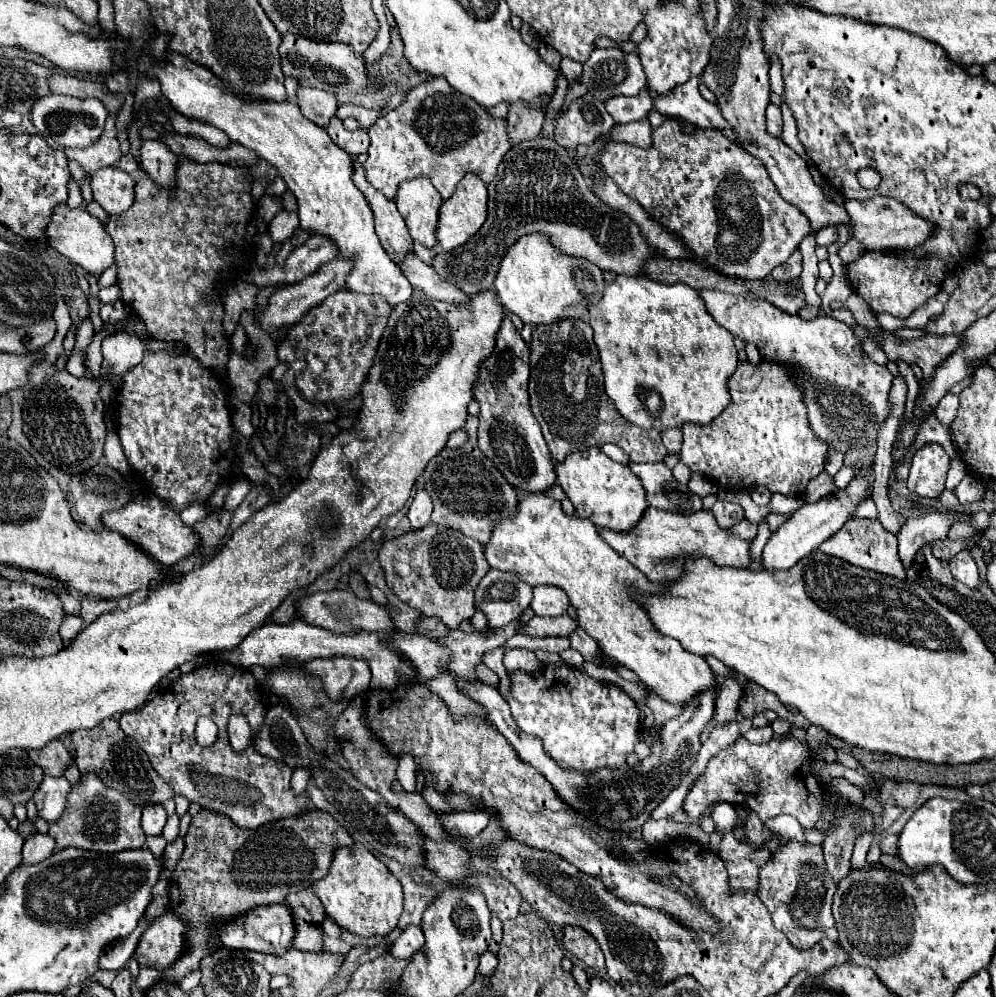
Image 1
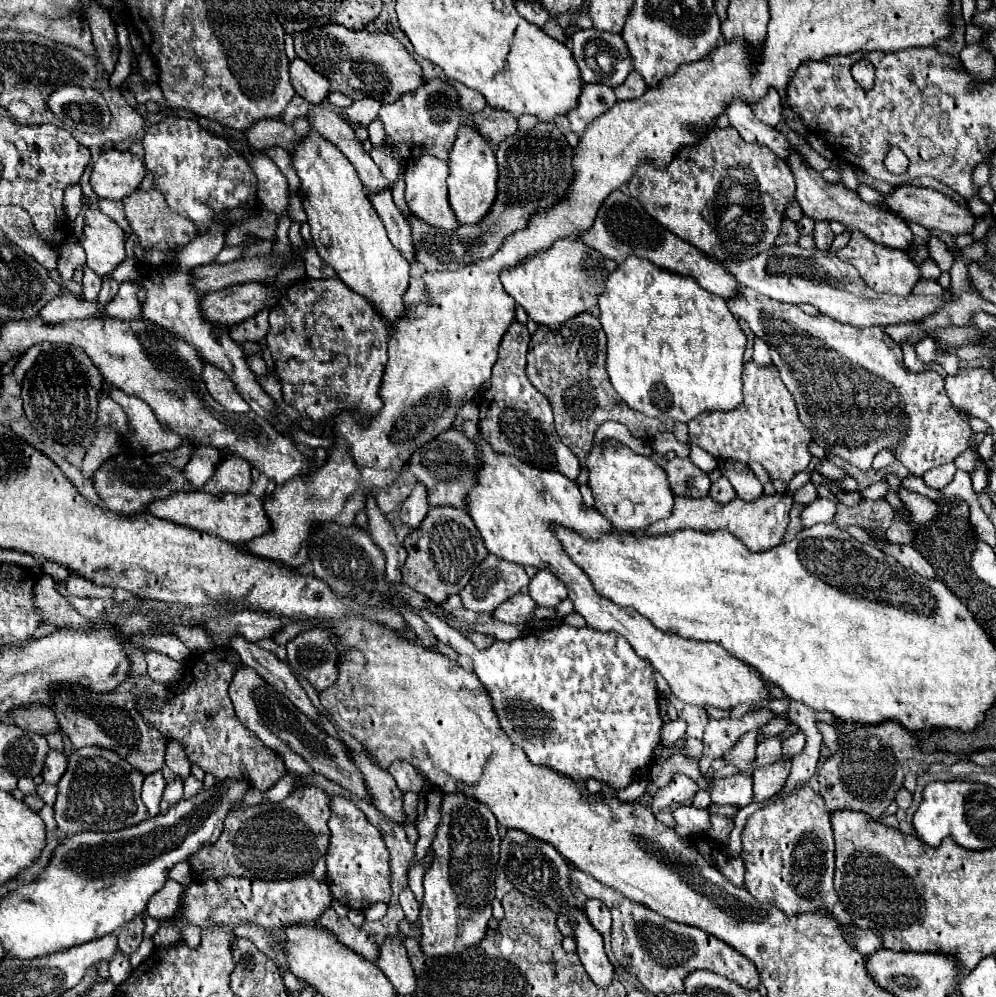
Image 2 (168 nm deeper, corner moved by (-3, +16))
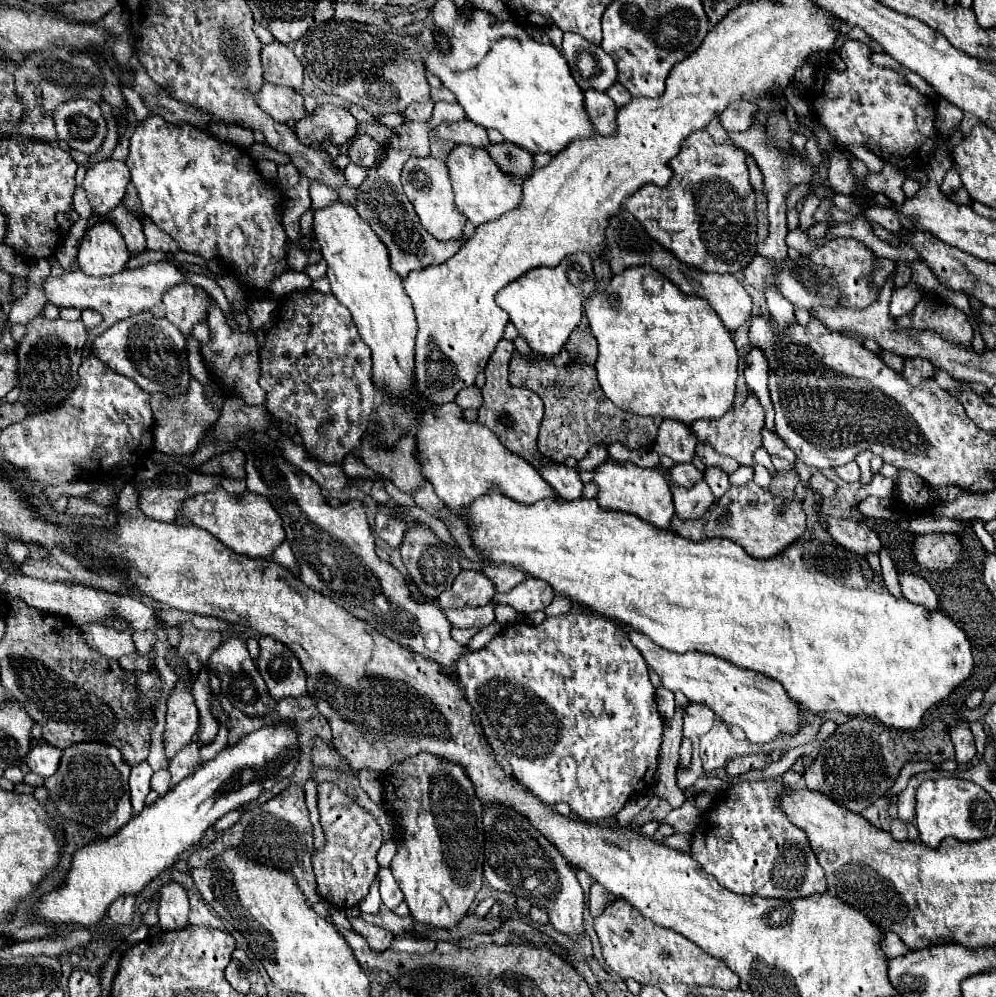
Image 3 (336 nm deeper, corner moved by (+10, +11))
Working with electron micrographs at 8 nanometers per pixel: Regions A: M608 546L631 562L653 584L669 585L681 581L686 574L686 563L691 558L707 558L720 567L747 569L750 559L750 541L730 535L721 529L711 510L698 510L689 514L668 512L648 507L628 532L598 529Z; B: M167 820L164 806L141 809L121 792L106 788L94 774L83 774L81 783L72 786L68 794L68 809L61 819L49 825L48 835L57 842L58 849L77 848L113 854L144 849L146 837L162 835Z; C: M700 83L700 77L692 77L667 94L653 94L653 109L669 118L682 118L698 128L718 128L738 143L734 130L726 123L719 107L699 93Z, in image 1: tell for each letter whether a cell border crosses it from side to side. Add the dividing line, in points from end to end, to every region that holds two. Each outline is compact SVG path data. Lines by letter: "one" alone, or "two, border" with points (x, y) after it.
A: one
B: two, border (142, 809), (140, 826), (146, 836)
C: one

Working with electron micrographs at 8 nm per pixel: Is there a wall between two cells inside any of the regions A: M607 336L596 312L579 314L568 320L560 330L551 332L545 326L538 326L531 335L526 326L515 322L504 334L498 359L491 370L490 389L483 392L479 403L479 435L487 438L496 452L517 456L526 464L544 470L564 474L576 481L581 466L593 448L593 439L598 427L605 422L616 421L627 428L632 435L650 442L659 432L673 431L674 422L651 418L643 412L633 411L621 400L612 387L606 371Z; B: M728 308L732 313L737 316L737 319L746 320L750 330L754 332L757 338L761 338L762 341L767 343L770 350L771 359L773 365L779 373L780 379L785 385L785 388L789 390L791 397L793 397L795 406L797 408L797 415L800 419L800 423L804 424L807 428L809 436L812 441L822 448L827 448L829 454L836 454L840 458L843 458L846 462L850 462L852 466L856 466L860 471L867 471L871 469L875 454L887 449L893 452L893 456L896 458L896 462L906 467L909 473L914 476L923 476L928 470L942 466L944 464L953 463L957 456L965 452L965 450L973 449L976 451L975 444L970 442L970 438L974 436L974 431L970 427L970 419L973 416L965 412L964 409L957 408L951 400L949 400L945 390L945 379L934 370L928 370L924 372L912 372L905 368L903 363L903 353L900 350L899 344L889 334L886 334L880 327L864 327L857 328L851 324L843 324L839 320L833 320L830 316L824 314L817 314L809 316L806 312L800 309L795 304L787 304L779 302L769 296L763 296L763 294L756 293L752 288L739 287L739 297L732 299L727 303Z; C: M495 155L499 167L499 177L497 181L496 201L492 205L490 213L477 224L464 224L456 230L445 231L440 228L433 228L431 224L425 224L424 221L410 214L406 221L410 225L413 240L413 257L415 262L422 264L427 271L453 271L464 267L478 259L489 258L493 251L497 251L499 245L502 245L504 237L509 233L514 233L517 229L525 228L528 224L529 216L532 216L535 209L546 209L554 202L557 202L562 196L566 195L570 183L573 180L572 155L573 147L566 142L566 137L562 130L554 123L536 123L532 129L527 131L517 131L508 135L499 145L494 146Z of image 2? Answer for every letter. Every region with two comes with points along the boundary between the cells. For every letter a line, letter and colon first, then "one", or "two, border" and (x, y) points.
A: two, border (531, 335), (526, 352), (525, 375), (547, 398), (552, 409), (556, 435), (581, 464)
B: one
C: one

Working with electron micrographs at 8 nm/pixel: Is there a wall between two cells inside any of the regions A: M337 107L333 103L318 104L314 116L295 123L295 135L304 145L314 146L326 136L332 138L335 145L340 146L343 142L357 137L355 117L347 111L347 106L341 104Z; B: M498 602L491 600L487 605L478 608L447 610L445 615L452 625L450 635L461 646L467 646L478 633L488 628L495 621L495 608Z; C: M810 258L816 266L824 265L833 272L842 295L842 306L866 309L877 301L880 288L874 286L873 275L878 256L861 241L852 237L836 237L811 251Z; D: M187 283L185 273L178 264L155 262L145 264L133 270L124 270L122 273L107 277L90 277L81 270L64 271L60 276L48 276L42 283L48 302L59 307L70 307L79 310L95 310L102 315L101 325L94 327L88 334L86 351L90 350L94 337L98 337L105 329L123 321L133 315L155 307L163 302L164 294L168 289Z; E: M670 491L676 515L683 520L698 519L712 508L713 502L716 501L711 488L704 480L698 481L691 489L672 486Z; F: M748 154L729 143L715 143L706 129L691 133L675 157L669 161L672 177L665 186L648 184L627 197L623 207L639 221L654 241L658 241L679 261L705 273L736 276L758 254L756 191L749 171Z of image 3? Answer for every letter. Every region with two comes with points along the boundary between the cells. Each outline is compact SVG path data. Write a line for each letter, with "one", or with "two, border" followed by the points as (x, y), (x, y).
A: one
B: two, border (452, 626), (475, 627), (478, 630)
C: one
D: one
E: one
F: one

